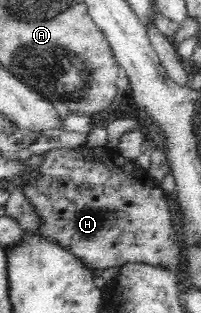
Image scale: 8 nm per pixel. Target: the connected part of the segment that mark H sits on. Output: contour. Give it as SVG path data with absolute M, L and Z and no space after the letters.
M88 145L78 146L76 148L54 148L48 152L42 154L42 164L36 168L36 174L34 174L34 179L30 181L24 180L22 190L24 196L32 203L38 214L38 218L42 220L42 225L33 232L46 241L52 241L60 245L63 249L66 249L72 255L78 257L85 265L89 268L112 268L112 266L122 266L126 263L144 263L152 265L160 265L162 268L171 268L176 271L180 256L180 248L182 248L182 243L178 240L178 235L176 234L176 228L172 224L172 213L170 213L170 204L168 200L168 195L165 191L156 187L154 179L149 176L149 173L139 166L129 158L124 158L121 156L119 151L114 152L112 158L108 158L110 162L106 162L106 152L110 154L110 150L104 150L104 147L90 148Z

